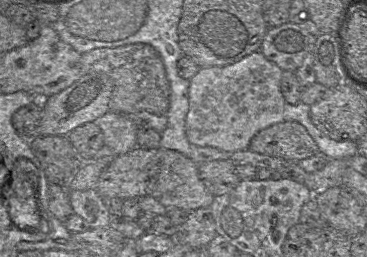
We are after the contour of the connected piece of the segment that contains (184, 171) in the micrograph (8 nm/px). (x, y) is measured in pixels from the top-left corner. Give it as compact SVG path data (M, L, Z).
M160 149L160 169L150 195L166 208L179 208L187 212L209 208L214 196L200 180L197 165L177 151Z

